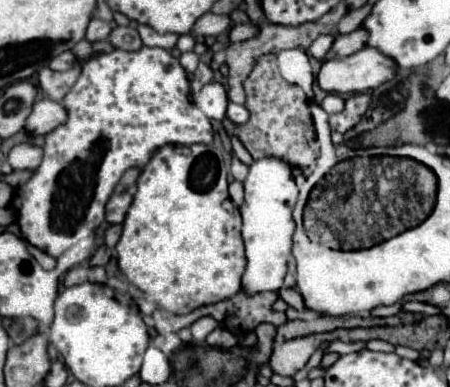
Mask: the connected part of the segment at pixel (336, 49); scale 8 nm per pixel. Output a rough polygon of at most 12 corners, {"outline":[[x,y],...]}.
{"outline":[[359,27],[335,35],[331,51],[337,57],[367,47],[367,31]]}

